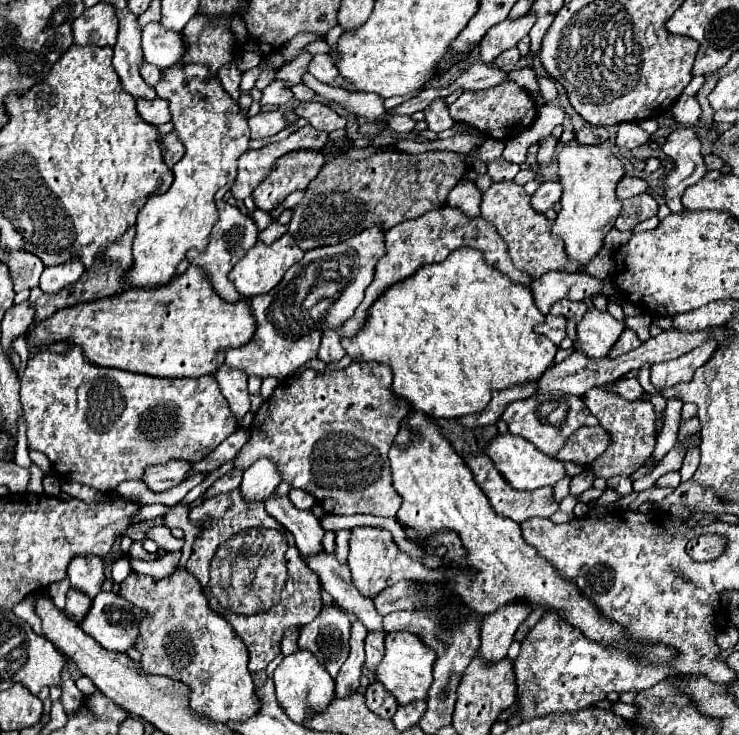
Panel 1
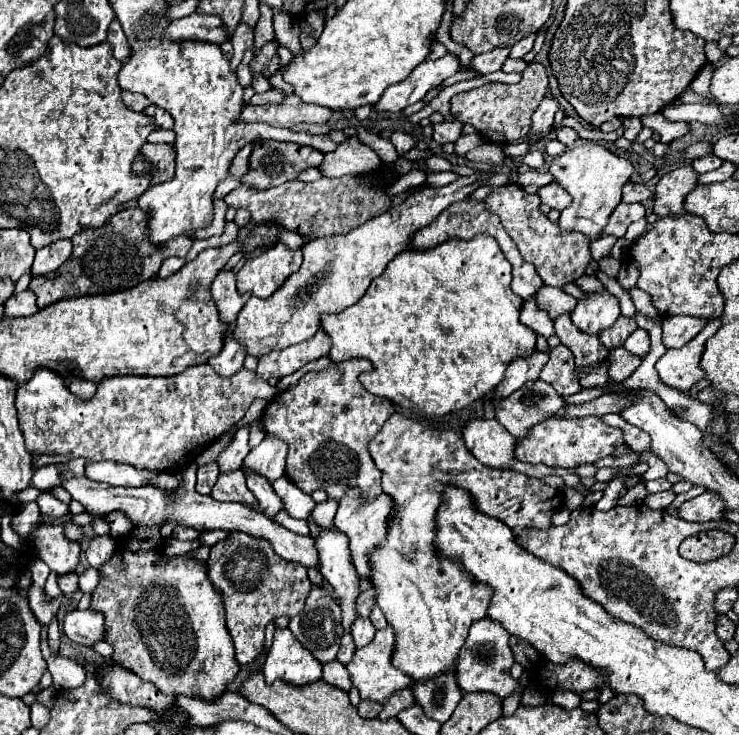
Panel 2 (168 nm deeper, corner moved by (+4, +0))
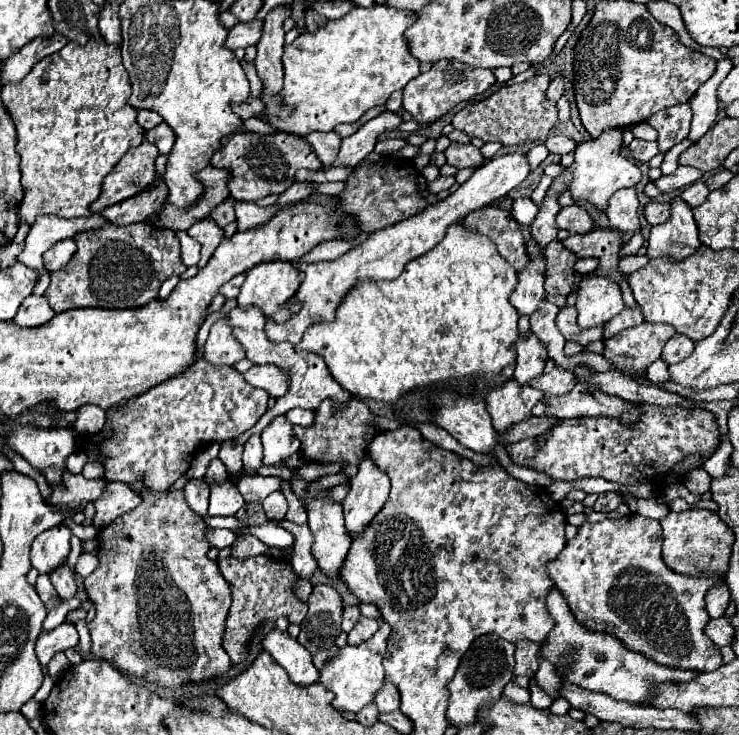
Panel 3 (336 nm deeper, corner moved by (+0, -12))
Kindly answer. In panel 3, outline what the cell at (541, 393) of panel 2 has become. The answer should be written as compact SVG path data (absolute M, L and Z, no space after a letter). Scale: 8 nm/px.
M514 378L500 386L488 388L486 406L492 416L496 432L504 432L508 426L530 416L536 402L542 400L542 392L532 386L522 386Z

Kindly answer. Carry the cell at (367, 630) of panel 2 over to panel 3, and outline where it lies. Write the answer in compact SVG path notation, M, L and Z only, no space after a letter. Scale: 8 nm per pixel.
M362 616L362 620L358 620L358 624L354 624L354 628L348 632L348 642L360 644L360 642L368 640L376 630L378 630L378 620Z

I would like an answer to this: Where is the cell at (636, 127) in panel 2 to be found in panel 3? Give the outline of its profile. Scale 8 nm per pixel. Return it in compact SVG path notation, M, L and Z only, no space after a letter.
M632 140L628 148L630 148L634 160L638 160L638 162L648 162L650 158L654 158L660 152L656 142L644 142L644 140Z

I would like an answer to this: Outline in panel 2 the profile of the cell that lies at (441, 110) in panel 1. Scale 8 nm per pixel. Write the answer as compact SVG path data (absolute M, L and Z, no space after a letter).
M436 122L432 124L434 128L434 142L436 144L446 144L446 142L456 142L460 132L462 132L462 122Z

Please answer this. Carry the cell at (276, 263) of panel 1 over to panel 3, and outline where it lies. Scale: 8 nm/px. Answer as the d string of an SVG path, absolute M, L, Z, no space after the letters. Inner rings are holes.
M272 260L272 262L260 262L254 268L250 268L246 272L246 280L240 286L240 294L238 294L238 308L260 308L264 318L272 318L274 322L282 322L288 320L290 316L294 316L298 312L298 304L294 302L294 296L300 288L300 276L298 270L290 264L290 262L282 262L282 260ZM288 302L288 306L284 306Z

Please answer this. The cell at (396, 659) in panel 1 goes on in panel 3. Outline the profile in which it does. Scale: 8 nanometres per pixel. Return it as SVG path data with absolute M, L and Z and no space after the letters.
M386 622L380 624L378 632L358 644L358 646L350 646L346 644L344 648L338 650L336 656L332 656L324 668L320 670L320 678L318 682L326 688L326 690L332 690L334 692L334 700L332 700L332 706L340 712L348 710L348 712L358 712L362 706L374 702L374 694L380 690L382 686L382 680L384 680L384 666L382 666L382 658L384 658L384 652L386 652L386 640L388 640L388 634L390 634L390 626Z

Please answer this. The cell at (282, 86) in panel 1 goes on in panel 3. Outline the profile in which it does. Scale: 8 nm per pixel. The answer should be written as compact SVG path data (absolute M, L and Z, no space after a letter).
M356 6L350 14L340 20L330 20L326 26L312 32L302 32L292 44L284 46L282 66L284 66L284 86L280 98L286 106L292 106L294 112L288 118L278 118L268 112L256 114L260 120L268 122L276 130L292 132L298 136L308 136L314 130L330 132L336 124L358 122L364 112L374 106L380 106L388 100L394 90L402 90L412 78L420 74L420 62L410 54L408 42L404 40L404 30L414 22L414 14L408 10L396 10L388 6L360 8Z

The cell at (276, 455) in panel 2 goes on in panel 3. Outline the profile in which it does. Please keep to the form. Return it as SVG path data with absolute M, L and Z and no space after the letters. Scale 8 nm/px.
M284 414L276 416L262 430L262 444L266 466L280 466L284 458L300 450L300 440L292 434L292 424L286 420Z

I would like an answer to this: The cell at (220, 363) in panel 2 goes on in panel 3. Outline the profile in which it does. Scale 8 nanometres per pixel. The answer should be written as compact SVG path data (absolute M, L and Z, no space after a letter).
M222 316L218 322L214 322L208 340L204 344L204 358L216 366L232 366L234 362L244 358L242 346L232 336L228 316Z

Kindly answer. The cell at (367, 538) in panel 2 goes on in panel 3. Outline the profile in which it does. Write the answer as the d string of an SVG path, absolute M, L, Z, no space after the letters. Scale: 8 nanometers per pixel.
M366 450L364 460L358 464L356 476L350 480L350 494L342 502L346 530L350 536L364 532L366 524L370 524L370 520L386 504L388 492L388 476L374 464L374 460L370 460L370 452Z

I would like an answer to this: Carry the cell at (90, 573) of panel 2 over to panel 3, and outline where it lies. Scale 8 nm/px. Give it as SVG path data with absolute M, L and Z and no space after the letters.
M70 598L70 600L60 600L60 604L56 608L52 608L44 620L44 630L54 630L56 626L60 626L66 618L66 614L74 608L80 606L78 598Z

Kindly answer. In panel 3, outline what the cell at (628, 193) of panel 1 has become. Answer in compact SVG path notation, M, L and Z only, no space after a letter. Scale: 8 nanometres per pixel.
M650 202L646 208L644 208L644 216L648 220L650 226L656 226L656 224L662 224L670 218L670 204L660 204L660 202Z

